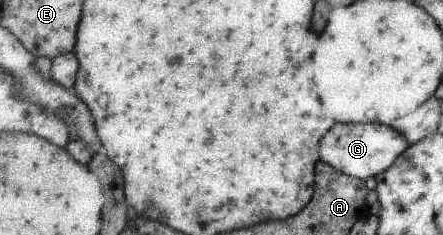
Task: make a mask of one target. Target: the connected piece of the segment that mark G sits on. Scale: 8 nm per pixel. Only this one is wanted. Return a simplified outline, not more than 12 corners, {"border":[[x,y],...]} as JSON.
{"border":[[337,123],[321,159],[355,178],[389,169],[411,143],[391,125]]}

